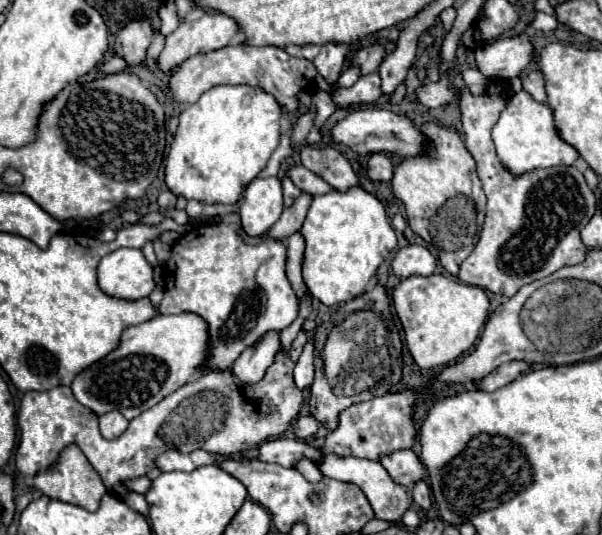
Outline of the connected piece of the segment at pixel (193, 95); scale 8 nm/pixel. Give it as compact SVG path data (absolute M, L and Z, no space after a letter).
M230 45L208 55L194 55L186 59L170 77L170 91L180 103L196 103L196 99L216 87L216 85L250 85L270 93L288 117L298 115L298 95L300 91L312 91L316 81L316 67L312 61L290 57L280 47L250 47L250 45Z

